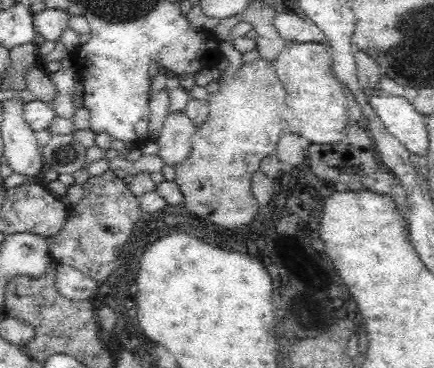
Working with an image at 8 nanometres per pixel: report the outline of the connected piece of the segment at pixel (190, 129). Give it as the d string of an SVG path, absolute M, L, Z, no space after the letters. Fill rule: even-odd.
M173 111L165 119L159 135L159 157L168 165L180 164L192 150L192 135L197 125L182 111Z

